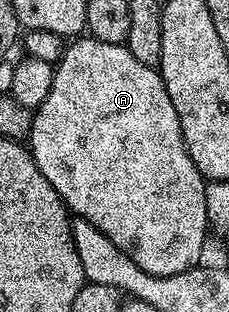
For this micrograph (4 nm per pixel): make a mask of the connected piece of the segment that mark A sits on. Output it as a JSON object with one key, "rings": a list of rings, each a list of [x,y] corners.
{"rings":[[[79,38],[68,43],[63,50],[63,57],[54,65],[53,86],[49,90],[49,98],[41,102],[39,108],[34,109],[33,130],[29,137],[31,156],[37,162],[37,170],[49,178],[53,190],[63,199],[63,203],[75,216],[85,218],[97,226],[107,235],[120,250],[141,270],[145,270],[154,276],[172,276],[178,272],[184,272],[196,267],[203,256],[203,247],[209,237],[209,225],[207,223],[207,211],[205,210],[205,190],[208,181],[193,166],[193,158],[189,158],[185,138],[181,130],[181,122],[177,118],[177,110],[173,110],[173,98],[169,98],[169,90],[165,90],[165,82],[162,75],[156,69],[145,66],[145,62],[137,62],[131,51],[121,44],[110,44],[90,38]]]}

